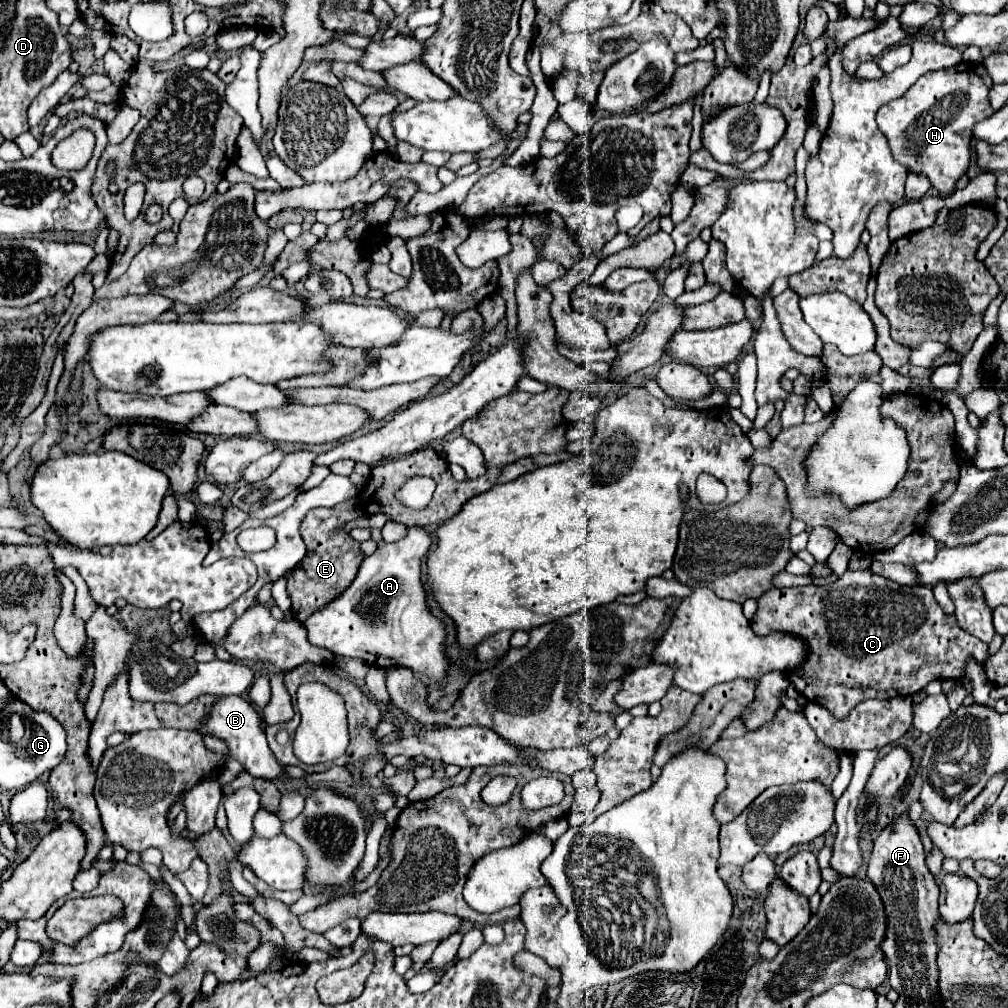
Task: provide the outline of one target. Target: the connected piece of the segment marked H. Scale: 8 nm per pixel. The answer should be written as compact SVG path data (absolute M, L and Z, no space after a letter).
M958 63L950 69L928 71L922 75L908 91L906 91L906 113L878 113L876 121L884 137L888 139L892 157L904 165L910 173L922 173L930 179L930 185L938 195L950 197L956 191L956 181L966 173L972 157L972 129L976 123L988 119L992 115L992 107L988 103L988 91L992 87L992 79L988 77L982 63Z

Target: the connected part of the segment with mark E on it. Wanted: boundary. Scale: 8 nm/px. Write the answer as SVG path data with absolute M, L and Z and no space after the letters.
M348 499L348 503L340 503L330 509L312 509L308 513L308 519L304 519L302 527L302 539L308 553L306 557L286 575L288 579L288 595L292 599L292 615L296 621L304 623L312 613L326 607L330 601L334 601L340 593L344 593L346 587L356 579L356 573L360 569L360 563L364 561L364 553L360 549L360 543L352 539L348 531L344 531L344 525L358 519L362 515L360 505L356 499Z

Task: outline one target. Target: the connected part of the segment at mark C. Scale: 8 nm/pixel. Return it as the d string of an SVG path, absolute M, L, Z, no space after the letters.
M846 571L830 585L804 587L774 587L758 597L758 611L752 619L752 629L764 635L772 629L800 635L808 643L808 663L788 673L796 691L812 703L824 705L836 719L844 719L858 703L866 699L892 699L898 695L914 695L934 679L958 679L964 675L966 657L972 655L984 663L988 645L964 631L956 615L946 615L932 595L930 587L910 587L894 583L882 575L864 571Z

